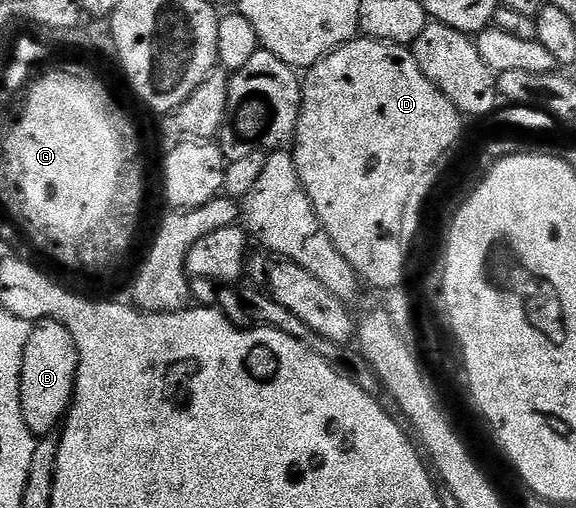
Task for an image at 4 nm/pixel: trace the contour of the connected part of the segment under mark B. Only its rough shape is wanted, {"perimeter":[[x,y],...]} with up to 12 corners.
{"perimeter":[[36,323],[21,370],[21,414],[35,437],[60,427],[75,395],[79,345]]}

